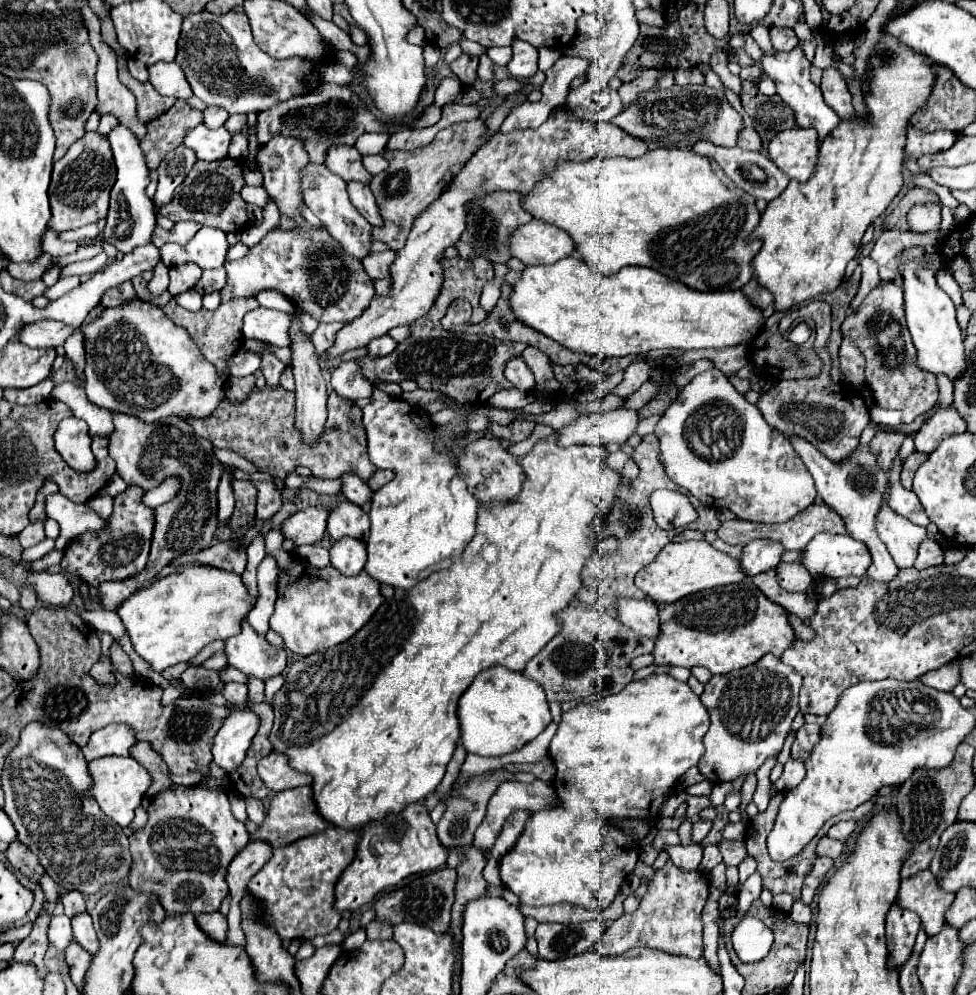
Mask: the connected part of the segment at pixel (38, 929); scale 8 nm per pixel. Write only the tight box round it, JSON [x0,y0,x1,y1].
[13,914,51,977]

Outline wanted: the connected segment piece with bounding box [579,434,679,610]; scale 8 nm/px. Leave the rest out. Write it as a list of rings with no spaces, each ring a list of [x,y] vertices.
[[[649,434],[643,438],[643,442],[635,448],[633,452],[635,462],[641,468],[641,474],[637,480],[631,482],[631,490],[627,490],[625,486],[621,486],[619,494],[617,494],[617,502],[609,512],[607,518],[607,530],[611,534],[615,534],[619,538],[619,550],[613,556],[593,556],[589,558],[589,562],[585,564],[583,570],[583,582],[585,582],[585,590],[579,594],[581,602],[587,602],[593,606],[593,602],[597,602],[599,606],[603,606],[605,610],[613,610],[613,602],[617,602],[617,598],[647,598],[647,594],[641,594],[641,590],[637,590],[635,586],[635,574],[639,570],[643,570],[645,566],[649,566],[655,556],[659,554],[659,550],[671,542],[673,538],[673,530],[663,530],[659,528],[659,524],[653,518],[653,510],[649,508],[649,496],[655,488],[679,488],[667,474],[665,468],[661,466],[659,460],[659,442],[655,434]]]

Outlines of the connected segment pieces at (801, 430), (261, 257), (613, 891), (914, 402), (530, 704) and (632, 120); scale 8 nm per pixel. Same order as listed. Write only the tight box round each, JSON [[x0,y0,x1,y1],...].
[[757,300,869,460],[221,226,375,322],[499,674,707,910],[841,280,939,424],[459,666,551,756],[611,84,743,148]]

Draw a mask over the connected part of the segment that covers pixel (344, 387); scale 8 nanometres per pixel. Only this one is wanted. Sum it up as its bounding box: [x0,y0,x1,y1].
[331,362,373,402]

